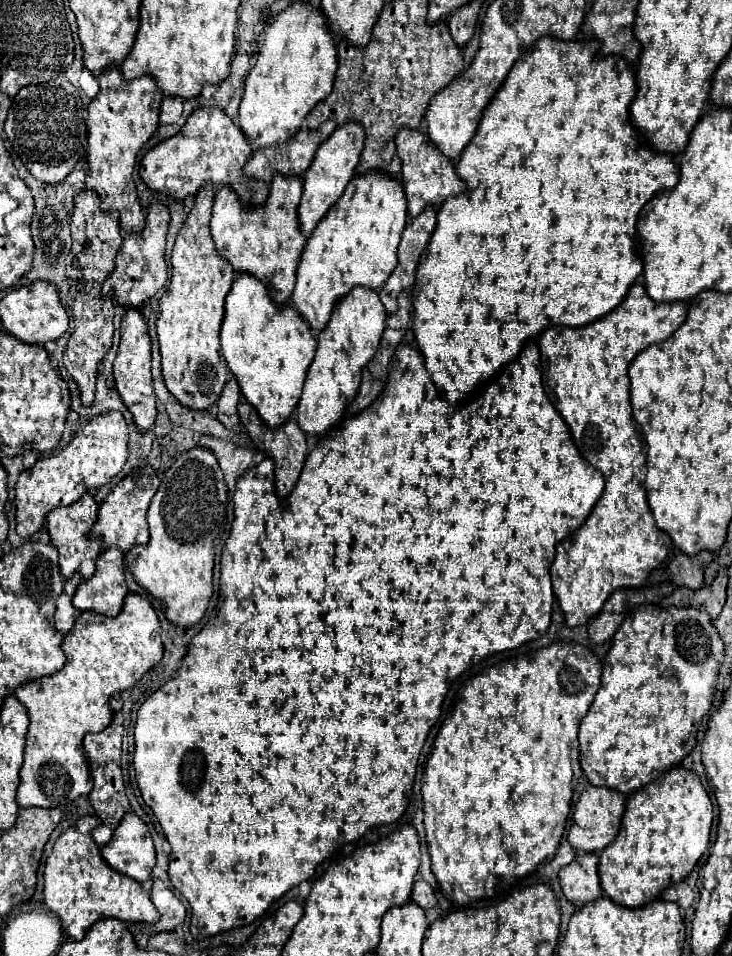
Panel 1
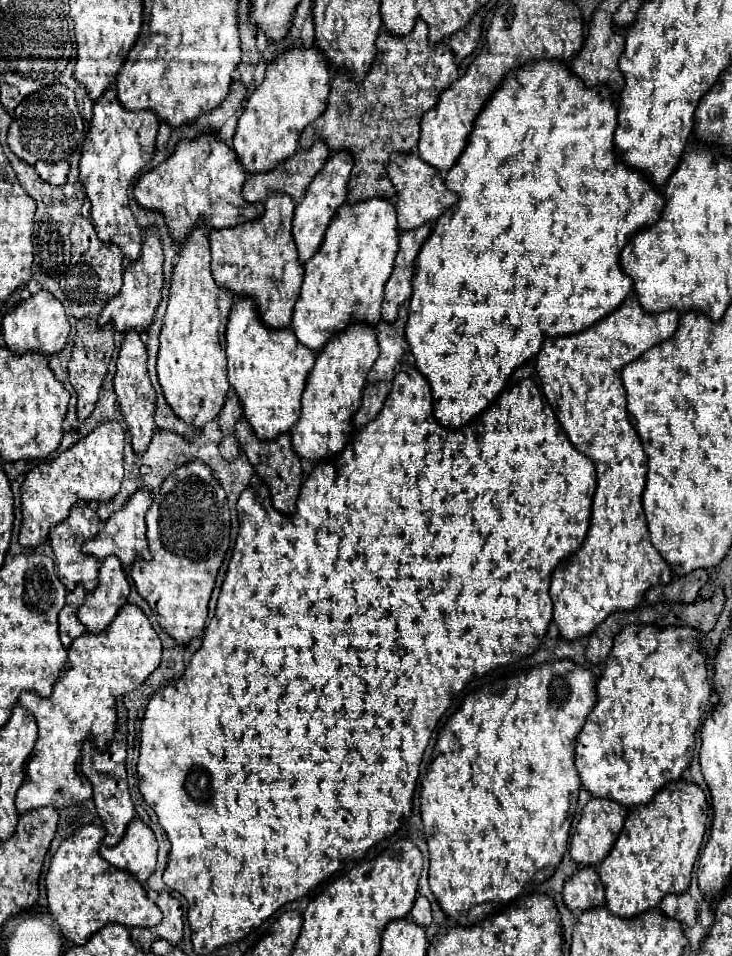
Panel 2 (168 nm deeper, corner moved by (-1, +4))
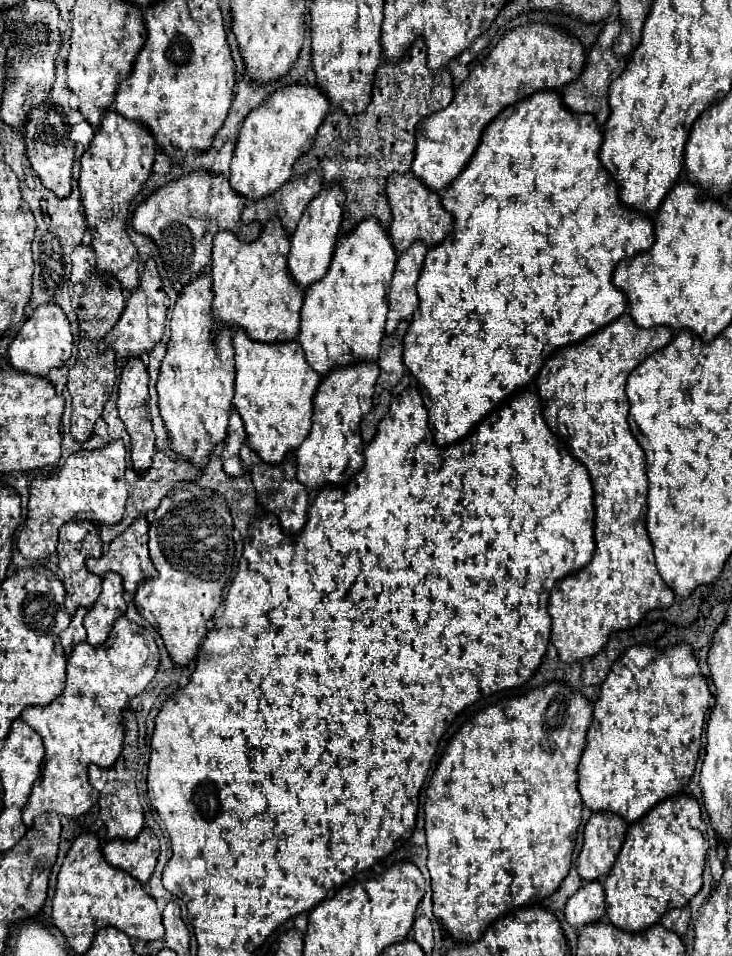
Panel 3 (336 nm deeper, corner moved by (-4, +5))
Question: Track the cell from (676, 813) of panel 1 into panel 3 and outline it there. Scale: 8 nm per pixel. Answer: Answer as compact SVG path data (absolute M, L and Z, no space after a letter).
M676 794L656 804L646 816L628 826L622 850L604 878L610 922L626 932L642 932L660 922L666 910L686 906L702 888L706 850L706 824L694 796Z

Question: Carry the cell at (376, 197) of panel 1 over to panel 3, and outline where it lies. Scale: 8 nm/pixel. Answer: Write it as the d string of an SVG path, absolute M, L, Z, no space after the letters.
M366 218L358 222L358 226L342 234L336 240L336 250L332 256L332 262L328 266L328 272L324 274L322 280L310 284L304 292L304 306L300 312L300 334L298 342L302 344L306 352L308 364L318 372L326 374L332 368L340 364L352 364L358 360L378 360L380 352L380 340L384 336L384 322L388 314L388 300L386 300L386 290L392 280L392 272L396 266L396 250L392 246L392 240L388 232L380 226L378 218Z

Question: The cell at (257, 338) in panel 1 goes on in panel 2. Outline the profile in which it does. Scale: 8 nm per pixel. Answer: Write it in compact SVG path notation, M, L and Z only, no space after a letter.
M237 297L227 323L227 361L229 383L241 401L243 417L253 427L259 441L273 441L293 429L301 415L301 393L313 369L315 353L301 345L291 329L273 331L259 323L255 303Z

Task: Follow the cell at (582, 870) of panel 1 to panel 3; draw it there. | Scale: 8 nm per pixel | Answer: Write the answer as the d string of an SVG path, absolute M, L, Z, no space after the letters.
M598 880L594 882L584 882L580 890L568 898L564 916L570 926L582 928L590 922L602 920L606 914L606 904L604 904L604 888Z

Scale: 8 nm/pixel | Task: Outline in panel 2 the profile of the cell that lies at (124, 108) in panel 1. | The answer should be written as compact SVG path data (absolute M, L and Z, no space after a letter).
M107 89L93 105L93 121L79 159L79 181L91 201L91 219L97 237L105 243L121 247L127 261L141 255L141 229L129 211L129 187L133 177L151 161L155 153L157 129L159 119L153 111L129 111L117 101L115 89Z

